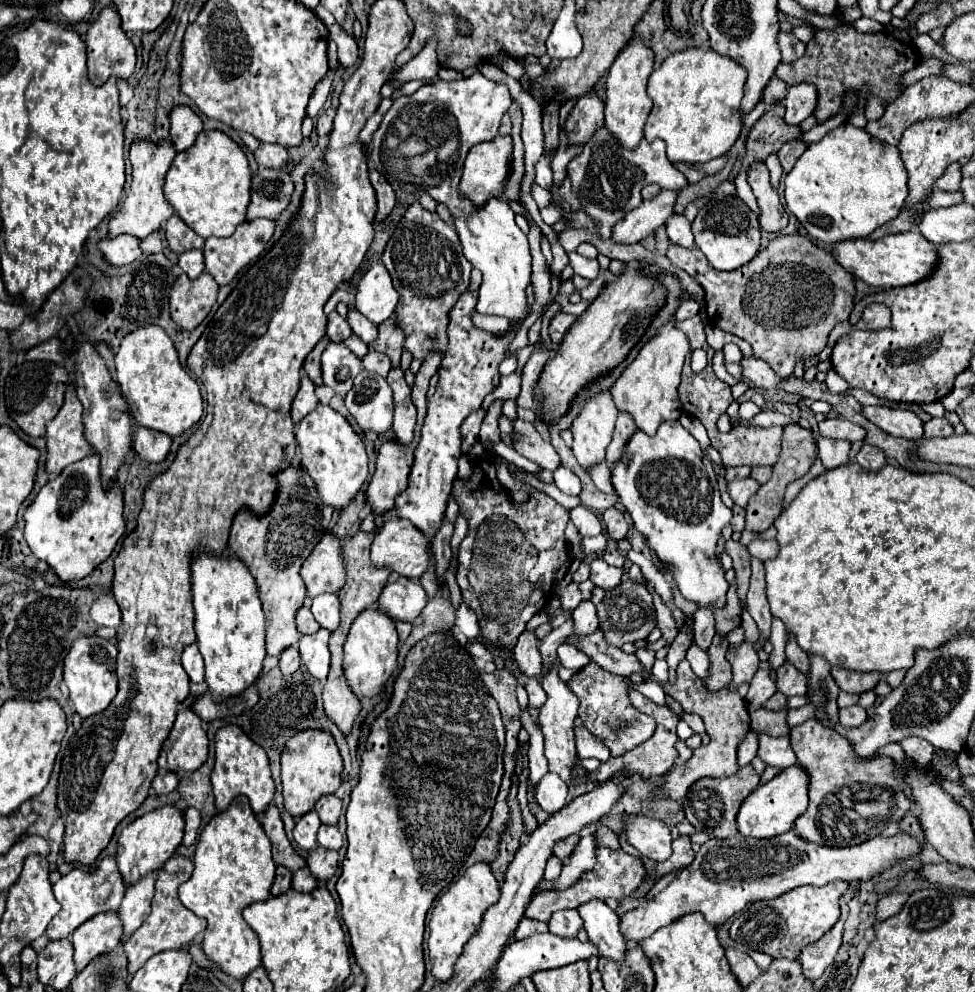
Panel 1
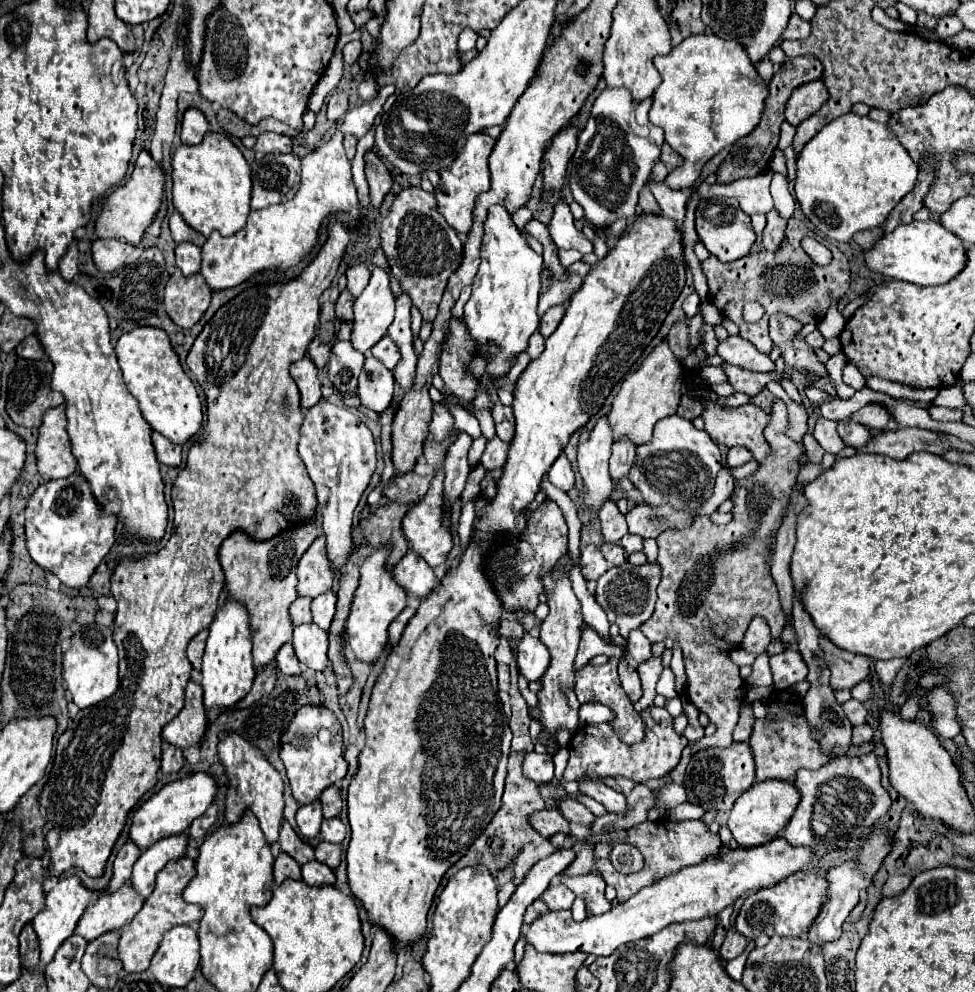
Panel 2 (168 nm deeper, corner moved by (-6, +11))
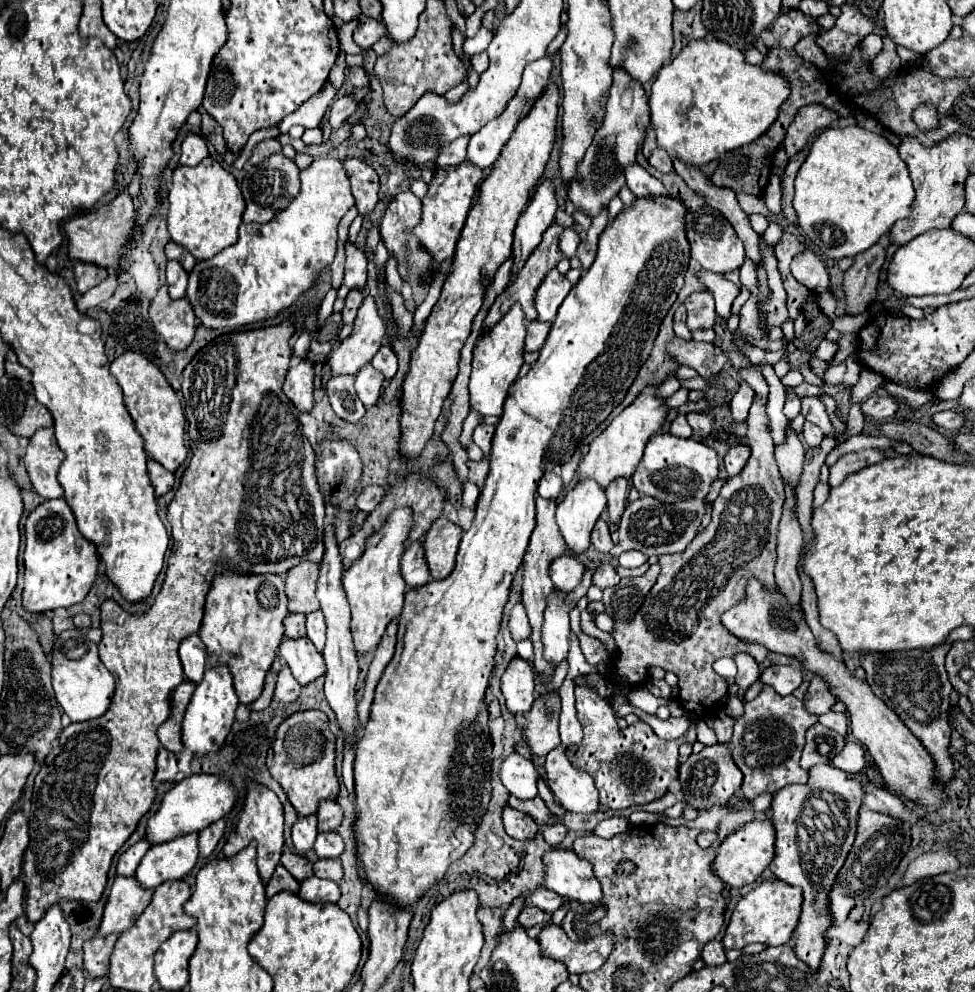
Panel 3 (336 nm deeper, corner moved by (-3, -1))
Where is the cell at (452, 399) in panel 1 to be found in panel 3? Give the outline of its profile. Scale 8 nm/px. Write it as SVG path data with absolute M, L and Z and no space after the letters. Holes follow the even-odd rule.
M368 486L368 488L364 488L362 492L360 492L360 496L358 496L358 508L362 510L362 512L372 512L374 508L376 508L376 504L380 504L380 500L384 498L384 488L382 486Z

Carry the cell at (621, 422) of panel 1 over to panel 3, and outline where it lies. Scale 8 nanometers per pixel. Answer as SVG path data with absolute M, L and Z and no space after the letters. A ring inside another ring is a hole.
M628 478L612 480L612 484L608 484L608 488L606 488L606 496L608 496L608 514L610 514L610 522L618 524L618 522L620 522L620 516L622 516L622 512L624 512L624 506L626 506Z

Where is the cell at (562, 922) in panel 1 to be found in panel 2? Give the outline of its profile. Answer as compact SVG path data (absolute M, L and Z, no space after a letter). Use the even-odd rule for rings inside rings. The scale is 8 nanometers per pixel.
M555 878L549 888L541 894L543 902L549 906L549 910L563 910L563 908L571 908L573 900L575 900L575 894L567 888L563 888L561 880Z

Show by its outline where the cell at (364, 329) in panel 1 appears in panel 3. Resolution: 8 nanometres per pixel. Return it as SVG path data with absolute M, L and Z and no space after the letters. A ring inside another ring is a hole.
M346 244L346 270L344 270L344 284L350 290L364 290L366 288L366 252L356 248L354 244Z

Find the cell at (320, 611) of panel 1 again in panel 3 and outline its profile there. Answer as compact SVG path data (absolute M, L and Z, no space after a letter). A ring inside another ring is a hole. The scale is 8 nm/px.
M320 610L306 616L306 630L308 630L308 638L312 640L312 644L322 652L326 644L326 622Z

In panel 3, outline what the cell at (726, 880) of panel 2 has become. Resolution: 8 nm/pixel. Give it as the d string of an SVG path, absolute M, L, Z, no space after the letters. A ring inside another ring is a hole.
M548 924L538 934L538 944L544 956L554 958L566 964L570 974L584 974L592 972L608 960L614 948L612 932L604 932L590 940L572 940L568 938L566 930L556 924Z

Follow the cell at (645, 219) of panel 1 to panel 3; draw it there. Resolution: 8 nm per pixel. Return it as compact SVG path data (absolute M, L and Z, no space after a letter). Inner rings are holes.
M692 40L674 60L660 68L652 84L650 110L652 128L658 136L658 146L688 166L704 166L710 160L716 160L720 154L750 144L760 134L764 134L776 120L778 108L788 98L788 92L790 86L784 76L764 72L758 66L746 64L740 50L718 40Z

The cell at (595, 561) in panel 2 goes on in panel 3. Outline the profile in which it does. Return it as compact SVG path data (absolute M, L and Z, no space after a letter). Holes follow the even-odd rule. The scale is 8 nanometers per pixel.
M560 556L550 566L550 578L554 586L564 592L574 590L580 584L584 572L586 572L586 566L572 556Z

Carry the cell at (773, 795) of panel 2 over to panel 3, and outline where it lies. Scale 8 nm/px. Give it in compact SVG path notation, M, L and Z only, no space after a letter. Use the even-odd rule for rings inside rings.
M768 816L754 818L744 828L738 828L732 832L732 836L726 836L718 848L718 856L714 860L714 870L720 880L730 888L742 888L744 884L754 882L766 866L770 866L774 858L774 842L776 842L776 830L772 828L772 820Z

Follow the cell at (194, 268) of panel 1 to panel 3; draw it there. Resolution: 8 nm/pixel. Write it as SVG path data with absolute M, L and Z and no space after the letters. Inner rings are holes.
M170 260L166 266L166 284L170 298L184 298L188 288L188 272L184 272L184 266L176 260Z

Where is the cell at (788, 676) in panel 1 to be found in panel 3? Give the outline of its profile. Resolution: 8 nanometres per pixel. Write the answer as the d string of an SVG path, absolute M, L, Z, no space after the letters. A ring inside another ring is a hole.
M774 664L768 666L760 680L768 686L772 686L778 694L786 696L792 694L800 684L802 684L802 670L798 666L782 666L782 664Z

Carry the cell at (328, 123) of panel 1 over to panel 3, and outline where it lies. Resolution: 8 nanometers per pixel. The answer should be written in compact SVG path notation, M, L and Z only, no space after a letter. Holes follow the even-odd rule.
M346 94L342 98L336 98L332 108L330 108L330 114L328 114L328 124L332 126L332 130L340 128L342 122L356 110L356 100L352 94Z

